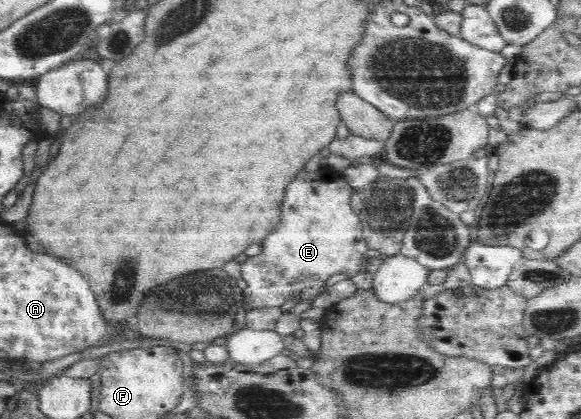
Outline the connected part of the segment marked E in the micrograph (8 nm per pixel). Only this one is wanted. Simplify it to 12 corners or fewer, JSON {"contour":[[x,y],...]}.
{"contour":[[323,166],[291,182],[240,264],[245,310],[285,304],[372,254],[354,189]]}

